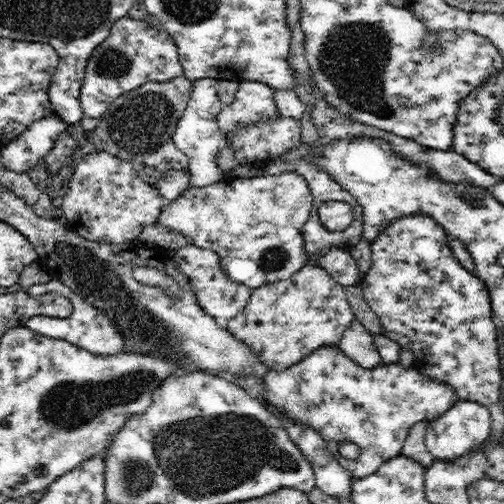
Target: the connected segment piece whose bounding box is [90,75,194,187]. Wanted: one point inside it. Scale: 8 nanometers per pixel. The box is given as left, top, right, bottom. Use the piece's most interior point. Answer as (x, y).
(138, 126)

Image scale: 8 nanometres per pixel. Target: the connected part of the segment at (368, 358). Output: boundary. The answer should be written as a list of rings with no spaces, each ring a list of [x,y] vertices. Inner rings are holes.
[[[353,320],[338,345],[346,356],[362,368],[374,369],[385,365],[374,345],[373,335],[358,320]]]

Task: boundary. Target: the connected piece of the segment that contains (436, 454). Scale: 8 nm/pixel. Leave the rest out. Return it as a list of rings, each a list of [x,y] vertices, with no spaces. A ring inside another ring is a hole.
[[[458,399],[440,418],[429,423],[423,441],[435,459],[453,461],[488,441],[491,436],[491,425],[488,407],[476,401]]]

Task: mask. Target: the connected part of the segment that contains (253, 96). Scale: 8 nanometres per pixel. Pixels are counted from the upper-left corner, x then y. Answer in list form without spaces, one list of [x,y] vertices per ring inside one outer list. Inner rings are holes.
[[[262,82],[240,83],[234,100],[230,104],[222,104],[217,116],[220,130],[226,138],[233,135],[242,125],[281,118],[274,102],[274,91]]]

